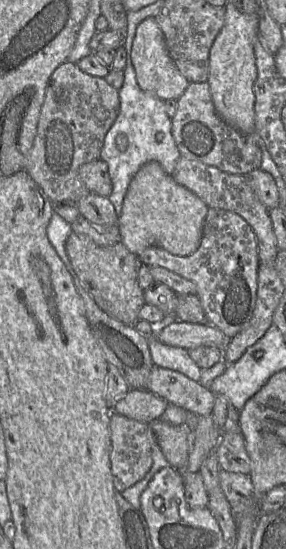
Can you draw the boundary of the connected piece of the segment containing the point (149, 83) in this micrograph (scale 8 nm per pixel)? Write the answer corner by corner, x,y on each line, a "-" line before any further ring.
154,18
142,21
135,32
130,58
139,87
162,101
179,100
190,82
179,72
166,47
163,32

